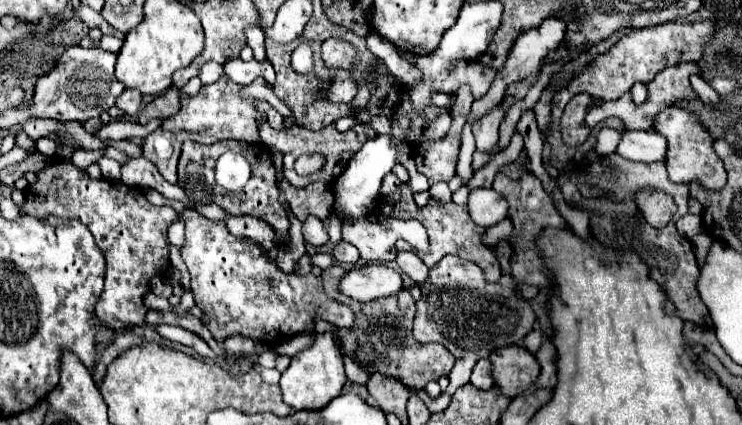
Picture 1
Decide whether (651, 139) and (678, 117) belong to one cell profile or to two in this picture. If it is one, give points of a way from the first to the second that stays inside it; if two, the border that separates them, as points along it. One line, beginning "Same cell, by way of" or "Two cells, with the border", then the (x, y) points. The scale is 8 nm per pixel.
Two cells, with the border (654, 129), (658, 130), (667, 139), (668, 152), (665, 161)

